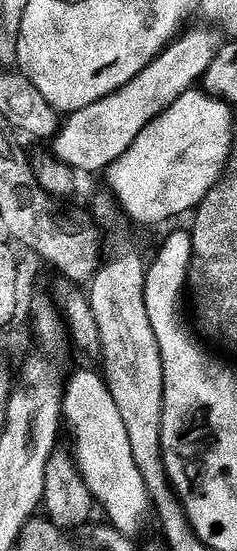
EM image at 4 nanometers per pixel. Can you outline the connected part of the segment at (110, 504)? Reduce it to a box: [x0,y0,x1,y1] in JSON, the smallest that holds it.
[61,369,151,535]

